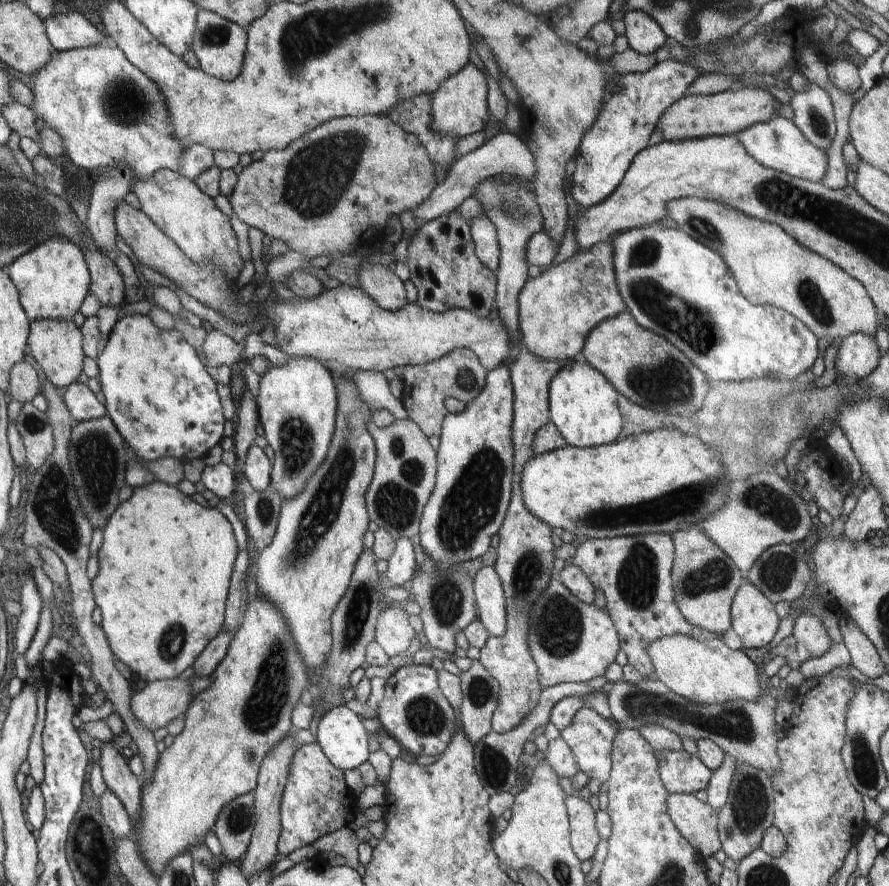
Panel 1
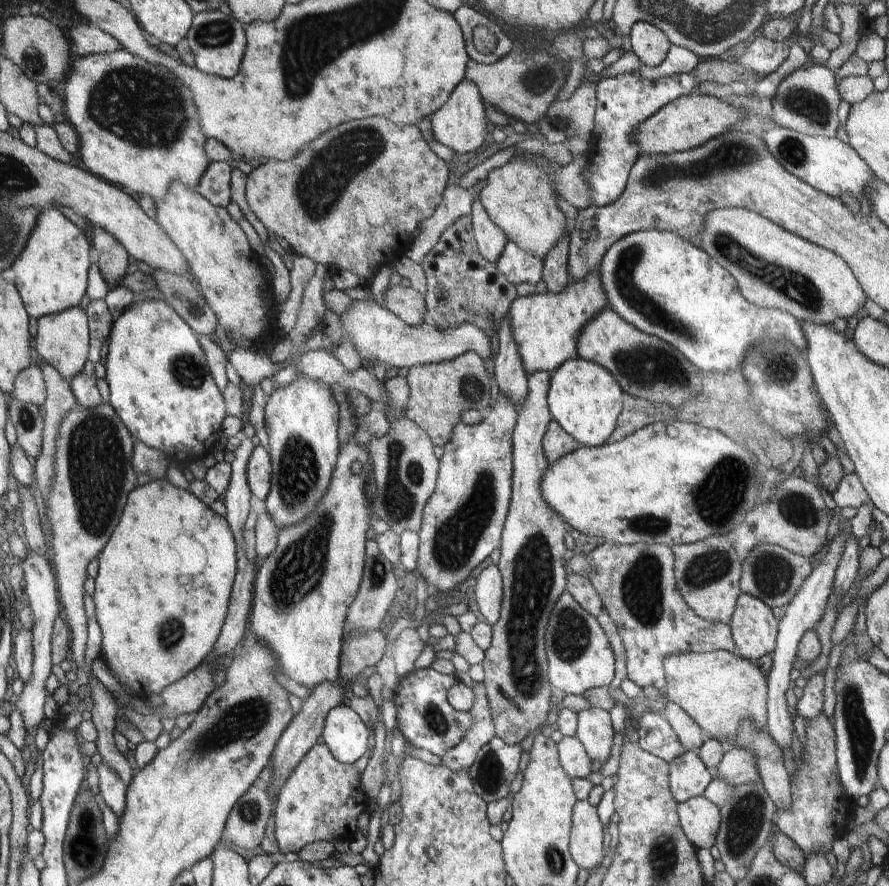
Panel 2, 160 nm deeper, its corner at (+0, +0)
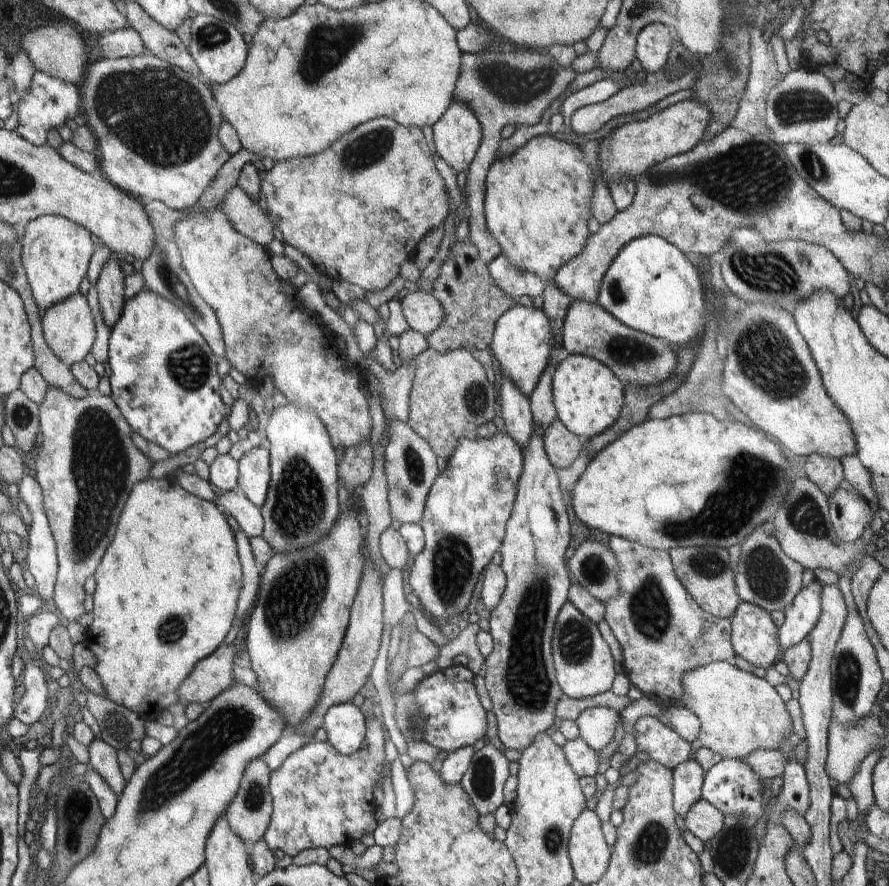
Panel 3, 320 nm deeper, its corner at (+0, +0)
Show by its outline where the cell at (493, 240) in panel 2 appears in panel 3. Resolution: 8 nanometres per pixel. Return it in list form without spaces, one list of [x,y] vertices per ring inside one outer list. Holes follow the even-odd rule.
[[[480,51],[476,54],[463,53],[461,69],[453,92],[454,103],[464,103],[471,108],[481,124],[483,137],[476,156],[465,175],[466,202],[470,215],[468,219],[468,240],[476,247],[482,262],[488,264],[501,254],[498,243],[490,236],[485,225],[484,199],[485,182],[490,165],[496,160],[500,146],[500,132],[507,124],[534,126],[542,120],[542,114],[555,98],[565,91],[576,74],[571,67],[563,67],[550,54],[540,52],[497,53]]]

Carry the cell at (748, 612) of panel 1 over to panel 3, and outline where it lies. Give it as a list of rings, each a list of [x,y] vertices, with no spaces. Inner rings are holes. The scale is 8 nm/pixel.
[[[742,601],[735,610],[731,625],[731,643],[740,658],[758,668],[769,669],[776,664],[782,646],[778,628],[769,612]]]

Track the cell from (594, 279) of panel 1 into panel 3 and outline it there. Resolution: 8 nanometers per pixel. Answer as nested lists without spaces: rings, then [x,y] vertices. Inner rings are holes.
[[[517,302],[497,320],[488,351],[498,360],[501,374],[509,378],[522,394],[529,397],[551,360],[554,341],[551,322],[545,312],[535,307],[525,307]]]

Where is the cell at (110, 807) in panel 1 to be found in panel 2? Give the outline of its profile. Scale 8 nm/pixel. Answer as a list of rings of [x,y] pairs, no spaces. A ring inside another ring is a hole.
[[[103,762],[97,767],[99,777],[99,792],[106,806],[120,818],[124,814],[126,806],[127,786],[122,782],[122,778],[112,772]]]

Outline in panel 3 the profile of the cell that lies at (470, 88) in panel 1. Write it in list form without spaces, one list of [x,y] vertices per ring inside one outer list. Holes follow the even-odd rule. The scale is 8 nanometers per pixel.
[[[454,103],[434,123],[437,155],[457,174],[466,173],[480,146],[483,132],[476,115],[464,103]]]

